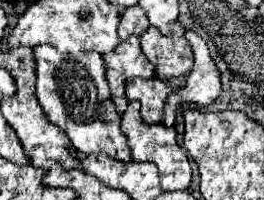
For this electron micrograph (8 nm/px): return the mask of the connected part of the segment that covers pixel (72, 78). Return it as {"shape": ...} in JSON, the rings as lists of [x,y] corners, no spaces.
{"shape":[[[37,45],[33,49],[33,55],[35,55],[35,75],[37,75],[37,83],[35,83],[37,99],[39,99],[39,105],[43,107],[45,117],[51,123],[55,123],[59,129],[65,131],[65,135],[71,139],[71,145],[77,151],[107,153],[109,157],[113,157],[117,161],[123,161],[123,163],[131,161],[127,139],[121,135],[121,129],[119,129],[121,117],[115,111],[107,81],[105,81],[105,67],[103,67],[101,55],[99,53],[81,53],[79,57],[67,57],[67,53],[59,53],[51,45]]]}

